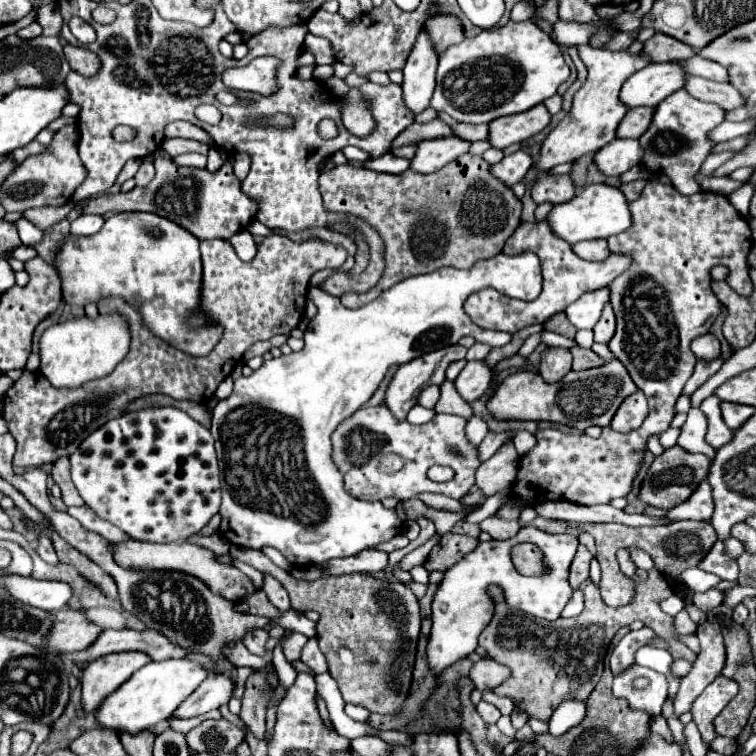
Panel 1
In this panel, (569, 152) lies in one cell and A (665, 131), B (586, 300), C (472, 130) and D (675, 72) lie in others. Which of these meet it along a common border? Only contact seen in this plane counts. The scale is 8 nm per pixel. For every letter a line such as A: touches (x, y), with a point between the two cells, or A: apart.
A: apart
B: apart
C: apart
D: touches (624, 82)

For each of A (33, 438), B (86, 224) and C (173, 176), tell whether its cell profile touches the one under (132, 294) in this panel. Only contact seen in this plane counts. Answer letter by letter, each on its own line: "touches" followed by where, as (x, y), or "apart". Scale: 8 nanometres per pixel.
A: touches (160, 337)
B: touches (89, 235)
C: touches (162, 217)

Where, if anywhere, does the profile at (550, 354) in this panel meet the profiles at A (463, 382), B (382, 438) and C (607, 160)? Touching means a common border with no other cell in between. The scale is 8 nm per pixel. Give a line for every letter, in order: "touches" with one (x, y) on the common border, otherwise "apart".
A: apart
B: apart
C: apart

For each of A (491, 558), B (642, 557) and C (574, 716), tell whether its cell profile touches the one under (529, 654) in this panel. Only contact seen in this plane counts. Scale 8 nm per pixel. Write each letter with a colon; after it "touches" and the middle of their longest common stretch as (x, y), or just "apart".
A: touches (508, 607)
B: touches (631, 558)
C: touches (563, 701)

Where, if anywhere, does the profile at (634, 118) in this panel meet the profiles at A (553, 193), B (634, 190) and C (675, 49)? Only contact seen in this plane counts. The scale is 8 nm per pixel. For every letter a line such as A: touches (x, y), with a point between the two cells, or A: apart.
A: apart
B: apart
C: apart

